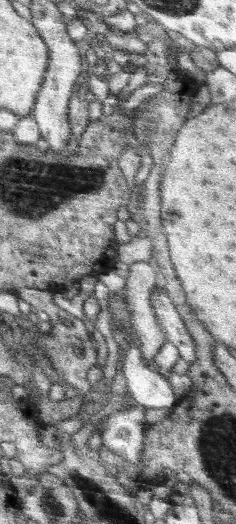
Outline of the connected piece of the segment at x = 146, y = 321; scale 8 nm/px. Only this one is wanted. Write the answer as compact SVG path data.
M147 261L129 265L125 286L125 306L132 314L131 328L137 340L142 358L147 364L163 348L167 338L156 320L150 297L155 284L160 279L156 268L151 268Z

